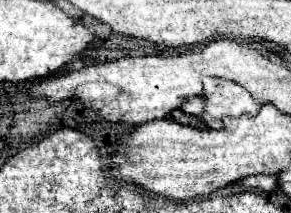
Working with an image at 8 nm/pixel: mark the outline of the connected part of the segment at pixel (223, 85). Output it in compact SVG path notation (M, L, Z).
M217 77L203 79L201 99L205 103L201 121L211 129L219 129L223 117L255 115L259 111L259 105L253 103L253 97L243 87Z

